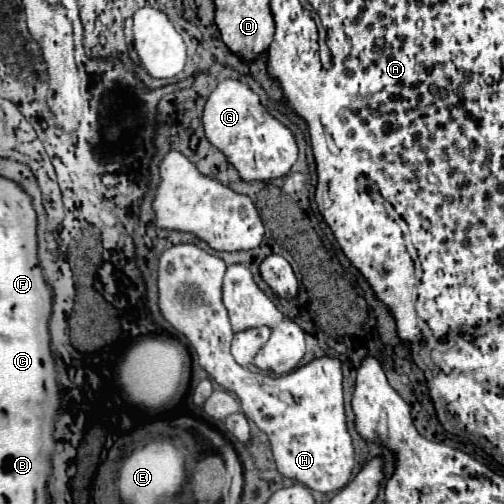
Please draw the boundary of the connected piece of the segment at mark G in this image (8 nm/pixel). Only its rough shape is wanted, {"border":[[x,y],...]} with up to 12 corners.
{"border":[[225,79],[205,103],[207,139],[245,181],[283,177],[299,155],[261,97]]}

